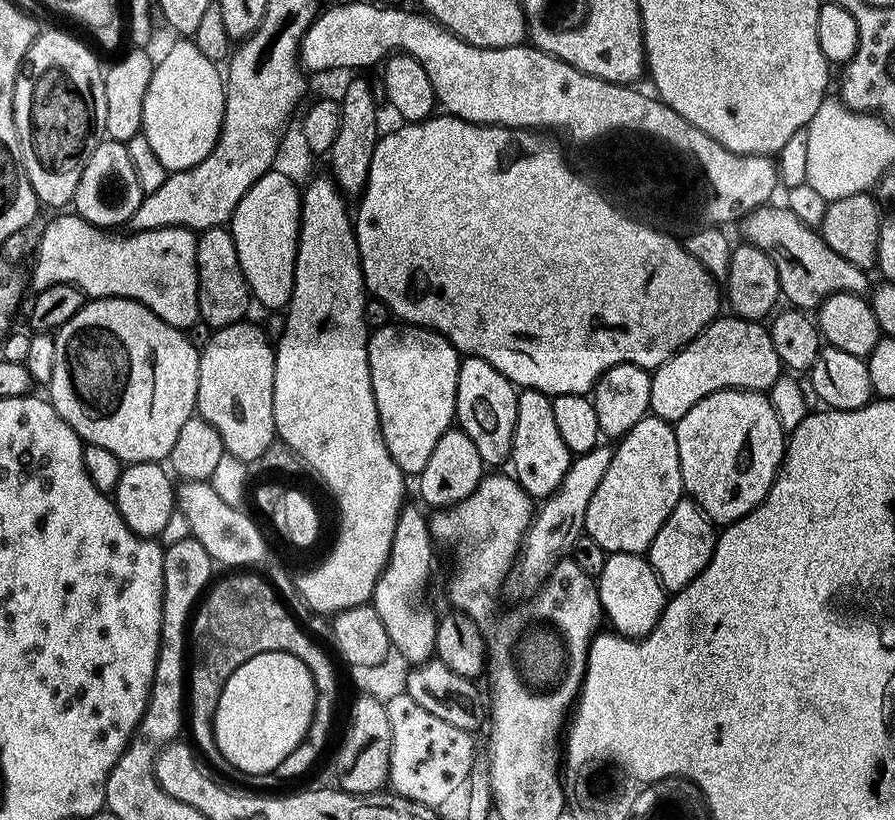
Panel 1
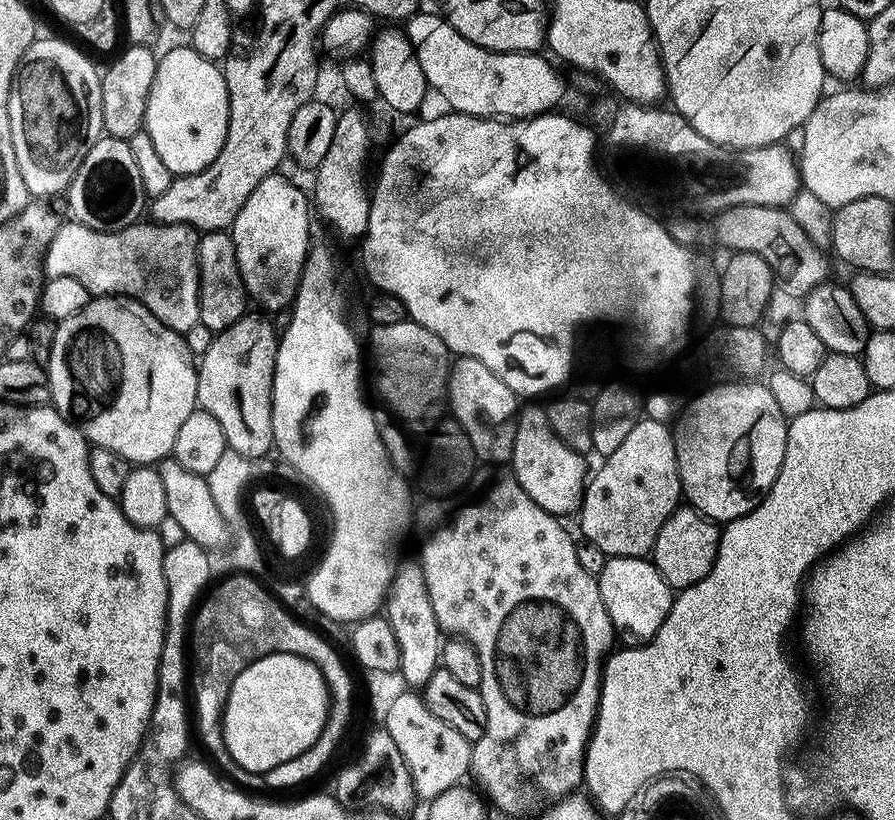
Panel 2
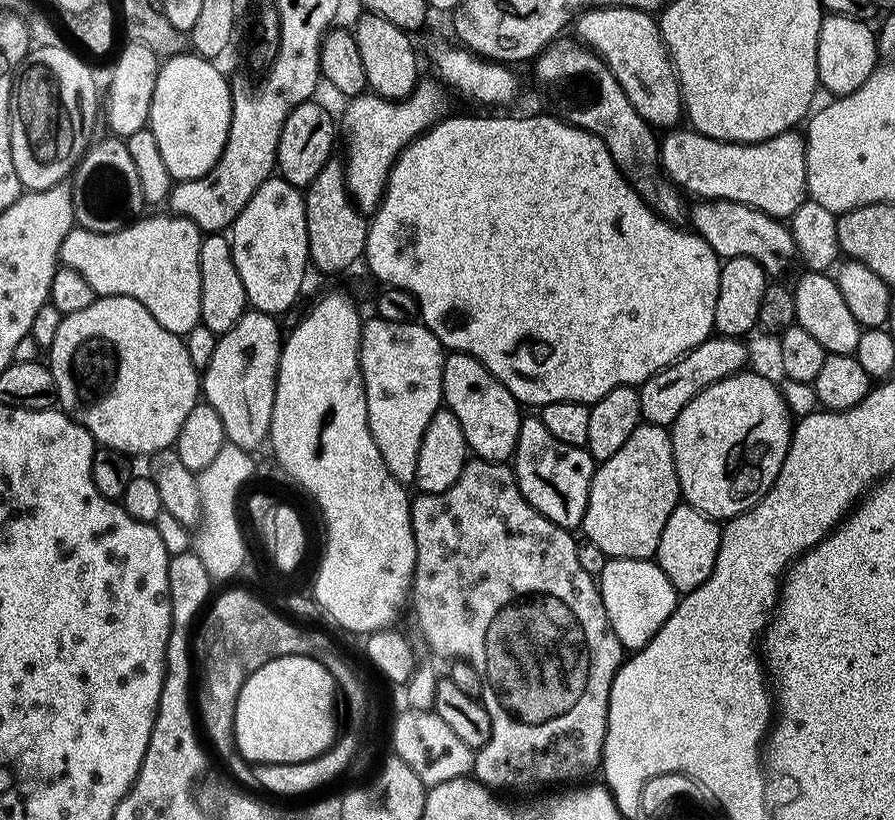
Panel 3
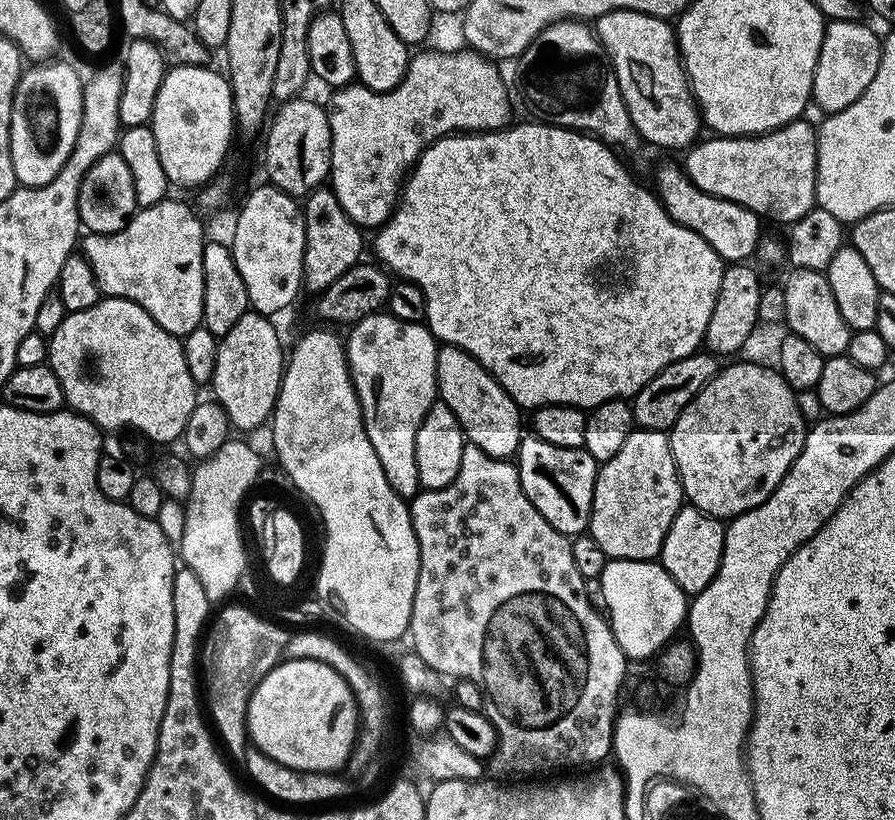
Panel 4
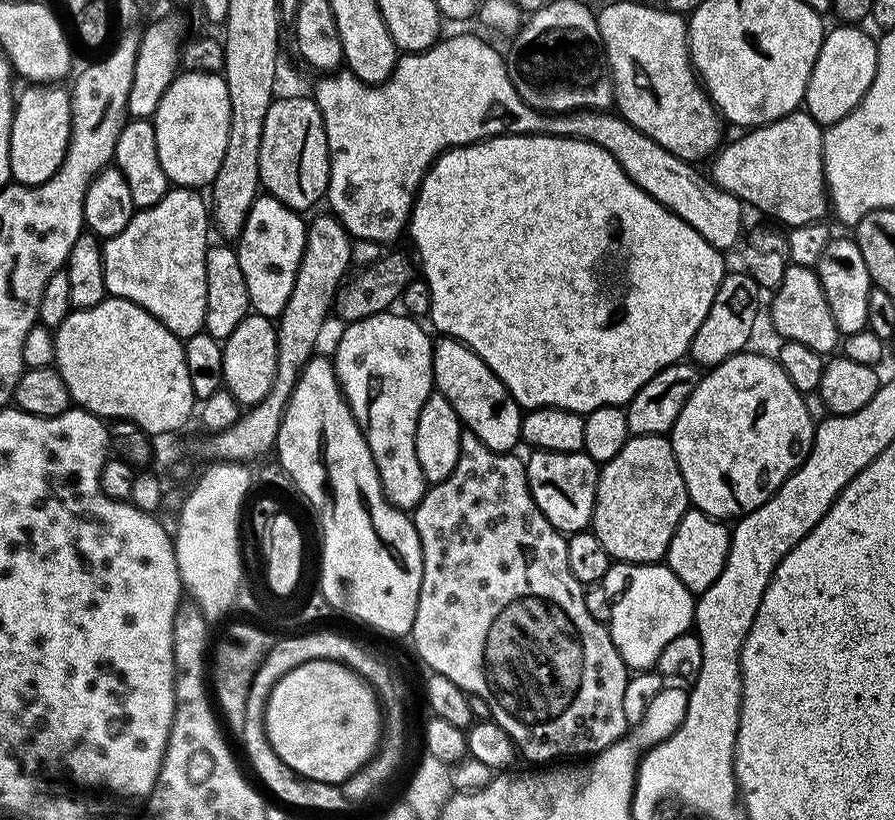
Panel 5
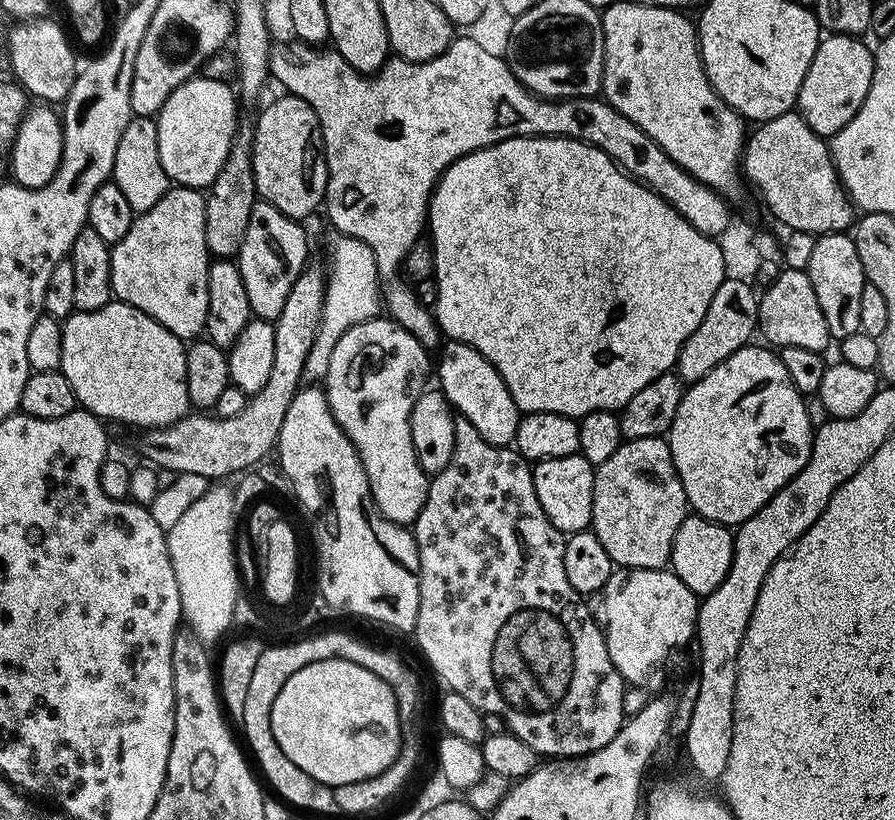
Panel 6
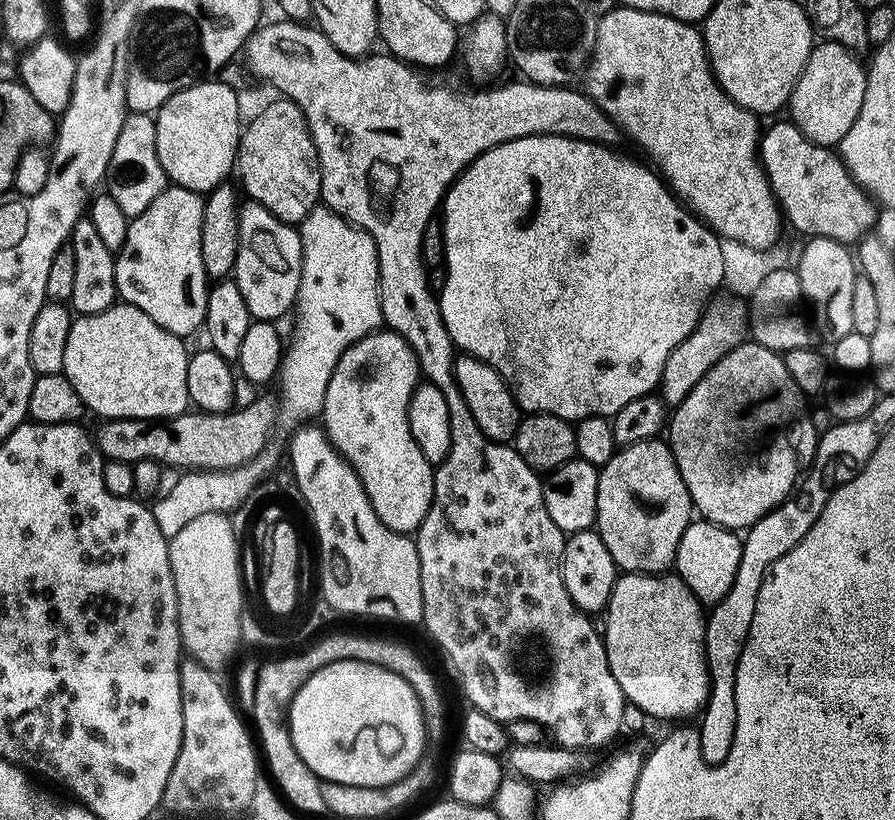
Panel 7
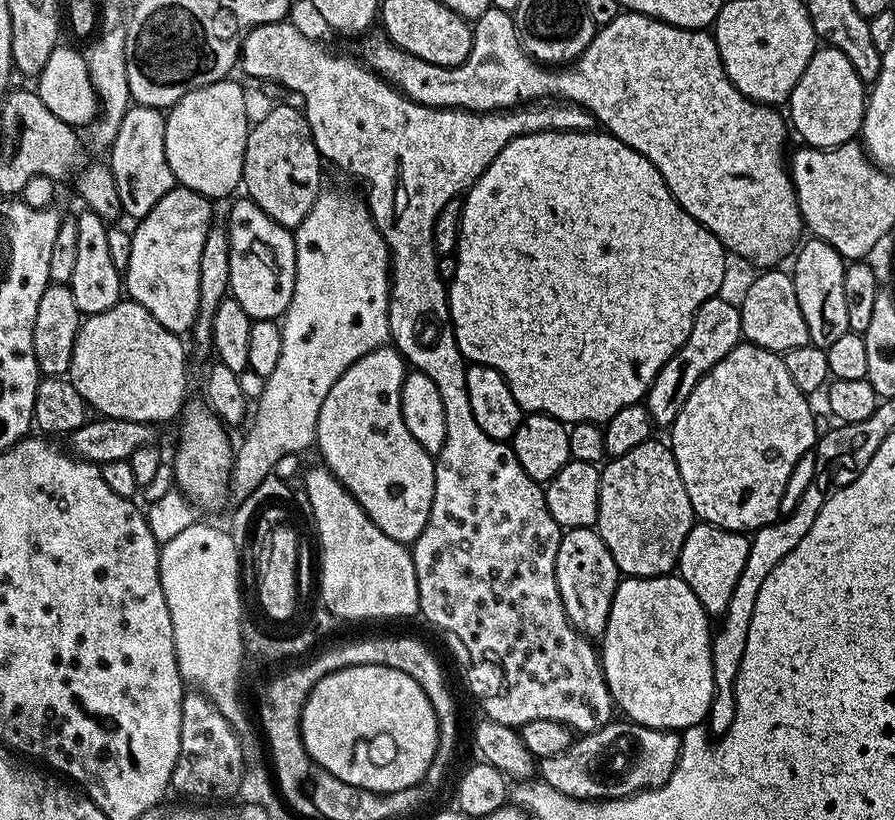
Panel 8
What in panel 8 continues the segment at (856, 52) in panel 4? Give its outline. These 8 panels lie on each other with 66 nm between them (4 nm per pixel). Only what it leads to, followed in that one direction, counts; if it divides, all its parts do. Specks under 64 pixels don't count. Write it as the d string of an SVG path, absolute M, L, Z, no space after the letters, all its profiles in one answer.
M827 46L817 47L786 101L791 127L796 127L797 134L804 139L801 141L813 150L839 148L855 141L864 124L865 107L866 85L858 78L854 66L850 66L846 54Z

